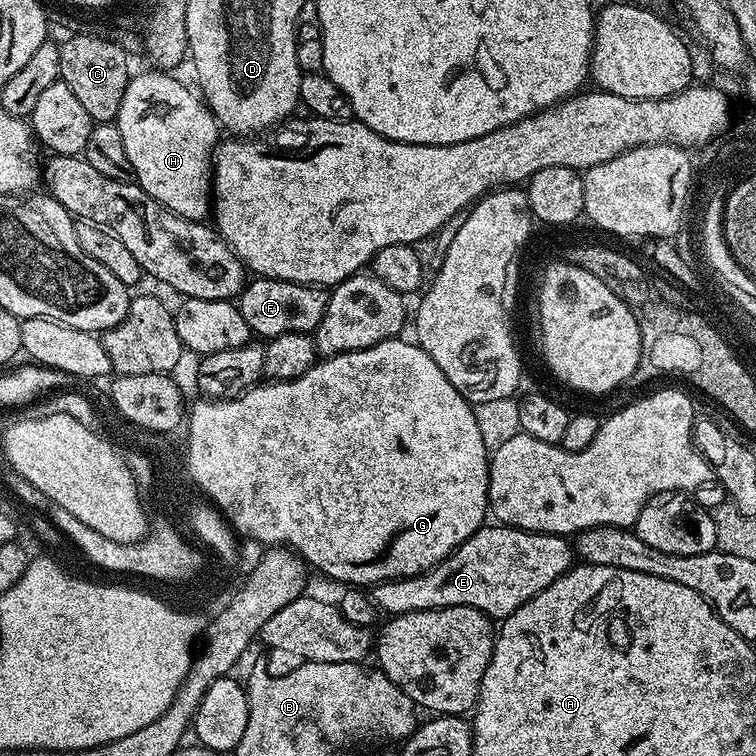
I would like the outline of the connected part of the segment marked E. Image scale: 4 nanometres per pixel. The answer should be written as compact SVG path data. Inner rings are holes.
M499 522L493 523L493 525L493 528L491 528L491 526L479 528L470 538L466 538L466 542L462 542L462 546L455 548L445 560L438 562L430 570L426 570L417 576L407 576L401 580L387 580L386 582L375 585L375 587L371 589L370 595L377 609L379 609L381 613L388 612L387 615L393 617L401 616L402 614L410 614L418 610L434 610L435 608L445 608L446 606L470 606L471 608L478 609L480 612L485 612L490 618L503 618L510 614L514 614L514 610L518 610L520 606L533 600L538 593L542 590L546 590L546 586L550 586L550 582L554 582L561 574L573 567L574 548L565 537L552 536L548 532L527 532L521 528L509 528Z

